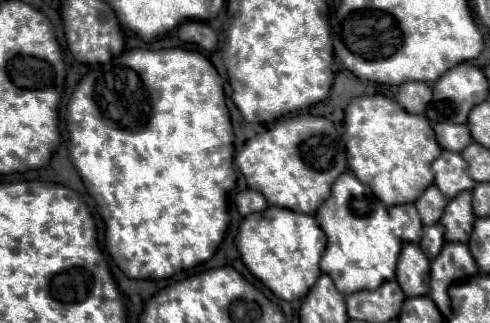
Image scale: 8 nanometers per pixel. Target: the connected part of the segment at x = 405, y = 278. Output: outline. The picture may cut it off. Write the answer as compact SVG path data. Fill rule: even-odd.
M413 242L405 244L397 262L397 282L407 296L421 296L429 292L429 260Z

